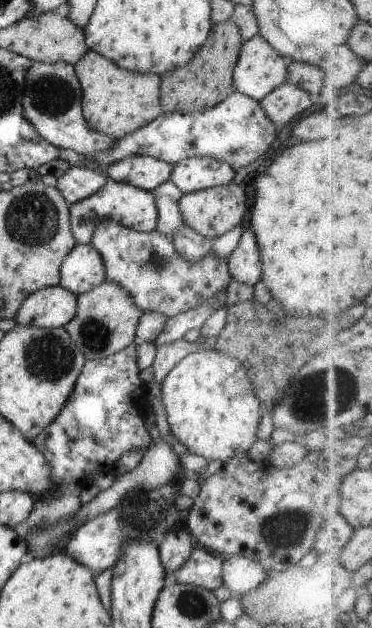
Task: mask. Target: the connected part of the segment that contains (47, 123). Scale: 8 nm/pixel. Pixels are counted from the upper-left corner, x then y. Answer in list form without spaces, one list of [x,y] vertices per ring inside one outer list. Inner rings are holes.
[[[32,61],[30,68],[24,74],[22,116],[34,126],[34,130],[37,130],[48,144],[59,149],[70,148],[78,154],[90,156],[112,148],[116,140],[90,130],[82,114],[81,92],[75,65],[64,61],[53,63]]]

